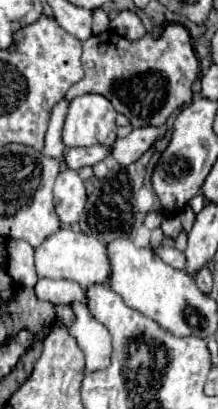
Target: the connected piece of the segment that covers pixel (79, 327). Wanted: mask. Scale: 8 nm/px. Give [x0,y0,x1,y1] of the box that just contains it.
[70,302,112,372]

